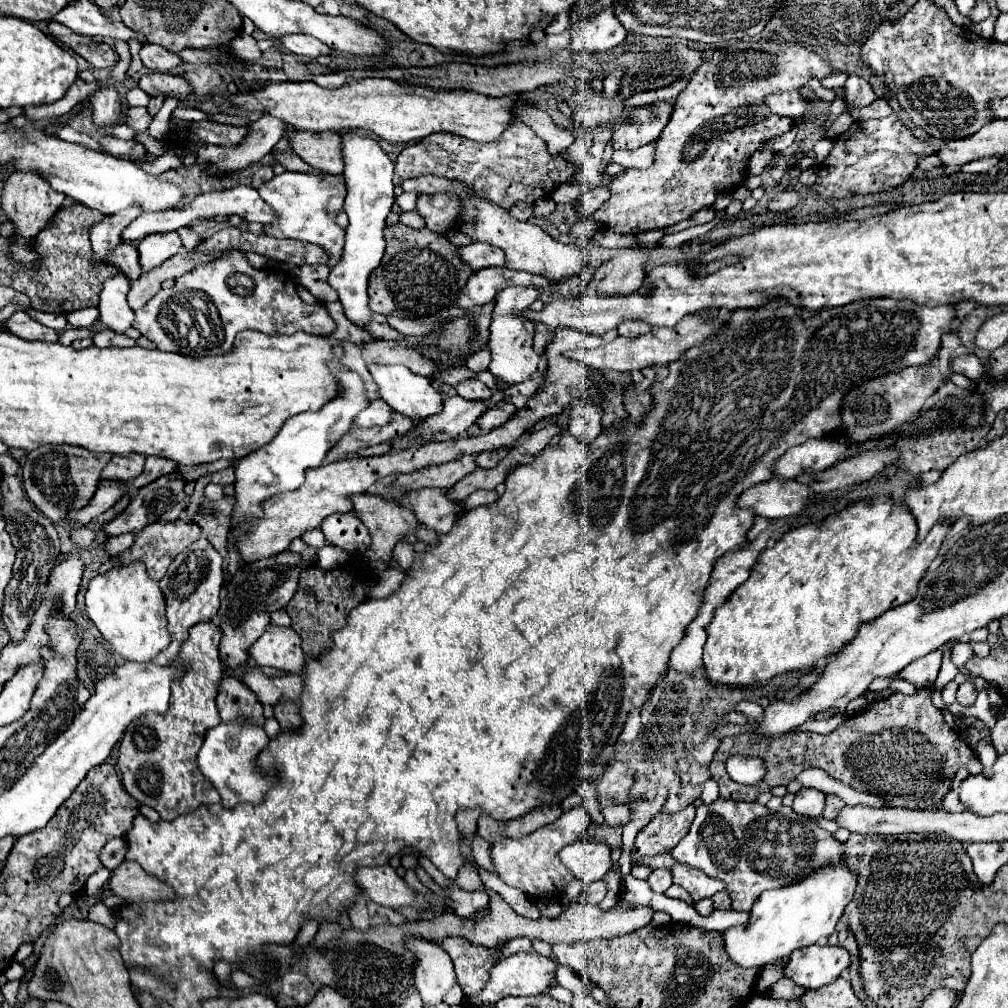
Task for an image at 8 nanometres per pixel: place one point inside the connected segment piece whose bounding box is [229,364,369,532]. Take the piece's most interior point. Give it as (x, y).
(302, 443)

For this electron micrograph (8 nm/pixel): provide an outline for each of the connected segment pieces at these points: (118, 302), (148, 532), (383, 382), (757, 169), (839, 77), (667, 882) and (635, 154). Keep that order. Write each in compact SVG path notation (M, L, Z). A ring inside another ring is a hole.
M117 272L103 282L101 302L99 302L99 320L113 332L125 332L133 322L133 310L127 304L129 280Z
M181 516L175 522L153 522L145 526L137 534L137 538L139 536L145 538L137 540L131 550L125 550L119 564L131 564L135 560L141 560L145 562L149 576L153 580L161 580L173 558L201 536L201 528L193 520Z
M369 366L373 380L379 386L381 398L391 410L409 420L423 420L441 412L443 398L423 376L409 372L403 366Z
M757 150L749 160L749 174L761 174L773 160L773 152Z
M833 71L829 76L827 77L836 77L836 78L829 78L828 79L828 83L825 83L825 79L823 79L821 81L822 85L828 89L831 89L831 90L836 90L840 87L843 87L845 85L845 82L848 78L848 74L846 72L843 72L843 71ZM831 80L834 80L836 81L835 83L831 83ZM834 88L834 89L833 89Z
M659 868L659 870L653 870L653 874L649 876L647 882L655 892L663 894L673 884L673 876L671 876L671 872L667 868Z
M647 144L637 150L617 150L613 152L611 160L625 168L647 168L649 164L653 164L653 152L655 144Z

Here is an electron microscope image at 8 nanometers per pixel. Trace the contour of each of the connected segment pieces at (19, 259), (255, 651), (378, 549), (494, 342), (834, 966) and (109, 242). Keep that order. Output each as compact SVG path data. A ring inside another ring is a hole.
M13 172L5 186L3 186L3 212L7 214L7 218L11 220L11 224L15 226L15 232L9 236L9 258L15 262L15 264L21 264L21 266L27 266L27 268L39 268L39 254L33 250L35 246L35 238L37 234L51 222L53 214L63 206L63 200L65 200L65 194L61 192L53 192L49 188L49 184L35 172Z
M271 624L265 634L251 646L249 656L259 666L269 666L289 674L299 674L305 668L301 638L293 628L281 628Z
M357 494L357 496L351 496L351 502L353 502L353 510L359 514L361 522L369 528L369 534L371 534L371 546L369 550L365 552L365 558L367 558L367 564L375 570L375 574L381 574L387 564L391 562L391 552L393 552L393 546L407 534L413 534L417 528L419 528L419 522L417 518L413 516L413 512L407 508L401 508L393 502L387 502L383 498L377 498L373 494Z
M515 286L515 288L505 288L497 294L497 304L493 310L493 320L491 320L491 336L489 336L489 350L491 350L491 364L489 364L489 372L495 376L495 380L513 386L513 384L521 384L525 380L529 380L537 368L539 368L539 360L541 356L533 350L533 334L535 328L529 320L515 316L513 310L525 310L531 306L531 302L535 302L539 298L537 288L523 288L523 286Z
M811 944L791 954L785 966L785 976L807 990L815 990L839 978L839 974L849 966L851 956L845 948Z
M133 206L125 212L107 216L103 222L99 222L91 228L91 246L93 246L93 262L95 264L105 262L105 258L109 256L113 246L119 244L121 232L125 230L125 226L129 222L133 222L139 214L141 214L141 208Z

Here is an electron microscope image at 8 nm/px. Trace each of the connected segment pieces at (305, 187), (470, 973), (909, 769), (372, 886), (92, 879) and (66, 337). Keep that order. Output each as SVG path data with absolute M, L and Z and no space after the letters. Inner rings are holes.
M283 172L279 176L273 176L261 188L257 188L257 192L275 212L275 222L263 226L267 236L313 242L325 248L331 258L327 264L329 268L333 268L333 264L341 260L345 230L335 222L337 212L343 210L343 200L347 194L345 178L341 174L331 176L319 172Z
M449 936L445 942L441 942L441 946L453 960L457 984L463 988L465 998L471 998L485 988L489 970L497 964L497 954L503 950L503 944L485 948L469 944L469 940L461 936Z
M919 690L913 696L897 692L885 700L873 702L867 710L847 718L827 736L797 732L775 740L755 740L755 736L743 732L733 738L723 738L711 760L709 772L719 784L719 794L725 800L753 802L761 792L769 792L773 786L787 786L801 770L821 768L831 778L841 780L855 790L879 796L887 806L941 810L941 802L951 790L951 780L961 766L965 766L969 774L983 770L977 754L945 724L943 714L933 706L929 692ZM731 754L757 756L765 760L767 772L763 780L753 786L735 784L725 772L725 760Z
M385 864L377 868L357 868L353 874L357 886L377 904L399 908L399 906L411 906L415 902L413 888L405 884L403 878L395 874L395 870Z
M102 867L93 873L86 881L85 893L89 896L94 895L99 891L103 884L110 878L110 871Z
M63 330L59 334L59 342L61 344L71 344L77 338L91 338L91 336L93 336L91 330Z

